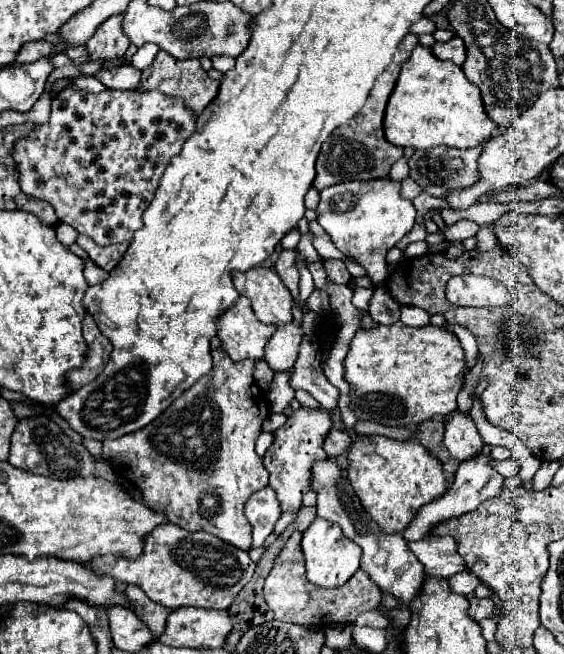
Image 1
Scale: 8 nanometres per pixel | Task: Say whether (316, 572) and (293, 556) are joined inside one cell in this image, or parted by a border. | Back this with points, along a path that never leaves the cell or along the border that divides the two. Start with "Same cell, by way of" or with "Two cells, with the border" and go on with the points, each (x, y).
Two cells, with the border (302, 532), (302, 550), (305, 558), (306, 576), (311, 583), (314, 583), (319, 587), (324, 587), (327, 589), (342, 587), (360, 568)

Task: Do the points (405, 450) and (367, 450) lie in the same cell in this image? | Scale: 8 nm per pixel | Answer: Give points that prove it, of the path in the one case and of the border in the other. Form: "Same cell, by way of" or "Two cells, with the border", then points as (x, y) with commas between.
Same cell, by way of (378, 439)

